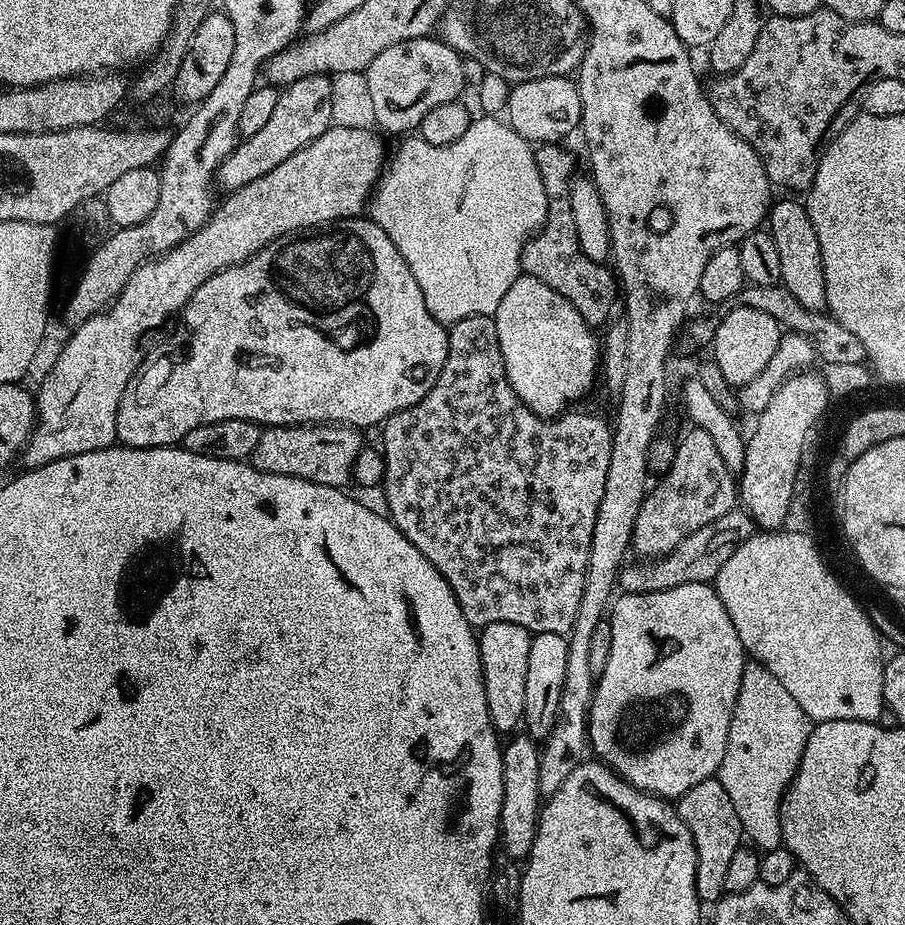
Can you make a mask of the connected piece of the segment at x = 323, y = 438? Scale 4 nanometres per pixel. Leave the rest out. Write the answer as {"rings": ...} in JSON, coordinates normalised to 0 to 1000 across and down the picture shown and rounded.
{"rings":[[[307,458],[291,464],[285,482],[276,494],[278,505],[313,515],[328,515],[338,521],[351,521],[356,525],[380,528],[389,519],[389,505],[400,483],[399,468],[383,458]]]}

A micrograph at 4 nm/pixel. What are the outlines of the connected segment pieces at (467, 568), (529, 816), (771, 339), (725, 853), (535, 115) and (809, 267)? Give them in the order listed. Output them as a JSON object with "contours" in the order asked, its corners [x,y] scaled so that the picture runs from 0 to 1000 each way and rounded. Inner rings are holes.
{"contours":[[[[520,342],[510,344],[495,355],[495,382],[488,396],[488,404],[480,417],[457,439],[430,450],[422,459],[424,466],[424,522],[422,533],[429,544],[428,557],[434,566],[444,573],[462,595],[493,625],[510,664],[523,680],[536,679],[546,672],[568,672],[586,684],[602,683],[622,688],[634,677],[634,664],[639,664],[639,651],[643,651],[643,634],[648,629],[648,612],[652,599],[652,582],[656,577],[656,560],[665,543],[665,530],[670,530],[670,508],[674,508],[674,486],[676,485],[676,464],[673,455],[650,445],[629,443],[618,450],[602,452],[590,448],[568,426],[559,409],[555,391],[555,378],[550,374],[550,357],[543,342]]],[[[570,794],[555,809],[555,876],[552,877],[551,916],[556,924],[578,931],[590,915],[592,893],[597,889],[599,862],[594,850],[597,809],[582,794]]],[[[809,332],[800,343],[794,343],[785,373],[785,385],[798,400],[802,413],[817,417],[838,409],[838,404],[846,400],[846,391],[851,391],[855,378],[860,378],[864,356],[860,348],[855,348],[855,344],[851,344],[851,339],[842,339],[842,335]]],[[[788,841],[771,845],[771,850],[762,850],[762,854],[750,863],[749,877],[769,916],[769,965],[779,978],[790,978],[801,968],[802,939],[813,920],[820,916],[820,901],[815,880],[811,880],[811,867],[807,867],[807,858],[802,858],[798,845]]],[[[625,82],[590,84],[586,89],[565,92],[559,118],[559,133],[578,151],[589,158],[623,154],[623,150],[641,138],[643,110],[635,85]]],[[[871,214],[875,216],[859,215],[849,227],[849,237],[846,239],[848,250],[853,252],[855,266],[860,266],[860,280],[864,288],[862,297],[862,307],[891,335],[908,337],[914,334],[913,326],[913,301],[908,296],[908,270],[904,266],[904,253],[899,253],[899,240],[895,240],[895,231],[883,215]]]]}

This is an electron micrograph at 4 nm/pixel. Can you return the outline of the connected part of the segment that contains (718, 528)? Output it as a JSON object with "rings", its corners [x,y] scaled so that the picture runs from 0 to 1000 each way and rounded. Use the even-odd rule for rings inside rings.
{"rings":[[[810,551],[798,556],[798,560],[789,560],[789,564],[776,569],[773,573],[767,573],[734,601],[726,601],[719,608],[705,608],[709,610],[691,609],[685,616],[684,639],[686,641],[730,640],[740,638],[745,634],[781,631],[790,628],[793,616],[802,612],[807,599],[811,599],[811,595],[815,595],[818,587],[829,583],[832,578],[831,559],[825,554]]]}

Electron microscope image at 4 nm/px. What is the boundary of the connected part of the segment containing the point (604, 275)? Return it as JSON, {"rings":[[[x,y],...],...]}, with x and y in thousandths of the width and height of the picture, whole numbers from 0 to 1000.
{"rings":[[[614,231],[607,232],[601,245],[579,264],[575,288],[578,297],[594,301],[594,305],[603,305],[603,309],[617,314],[617,318],[621,318],[636,332],[639,339],[643,339],[648,349],[667,352],[677,345],[676,336],[681,329],[683,333],[682,299],[671,284],[653,281],[643,272],[630,236],[618,238]]]}

